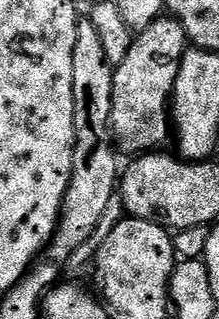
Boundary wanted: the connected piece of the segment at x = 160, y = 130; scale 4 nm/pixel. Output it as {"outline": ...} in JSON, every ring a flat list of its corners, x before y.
{"outline":[[173,17,152,21,148,29,133,36,128,57,124,57,124,61,114,68,112,85,110,133,115,148,123,156,137,157,157,152,161,148,158,146,169,135,171,138,174,86,187,50,188,40,184,29]]}

